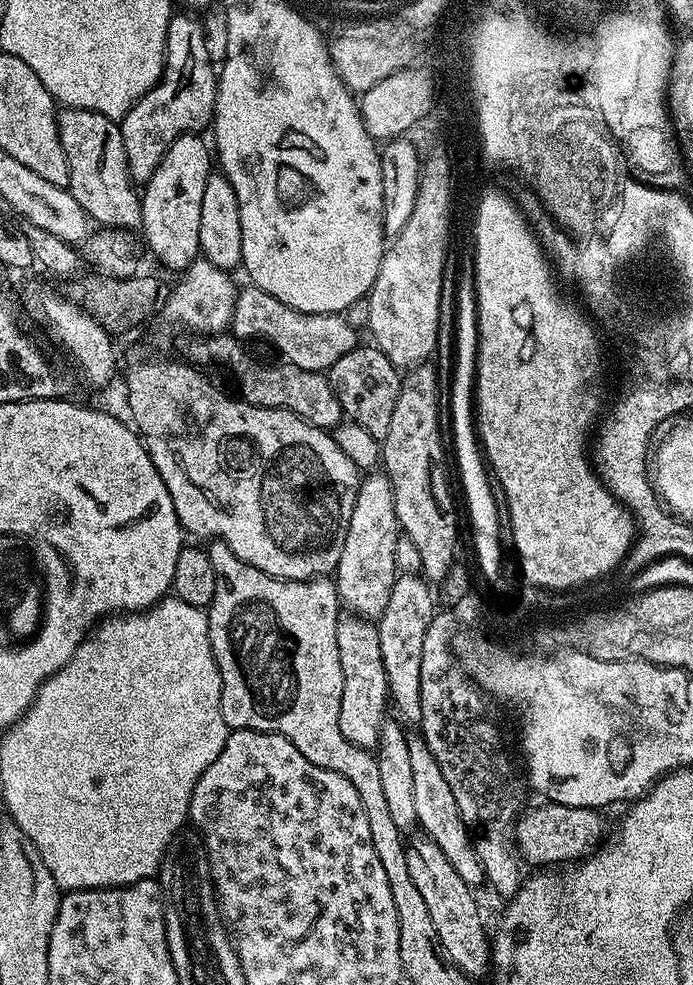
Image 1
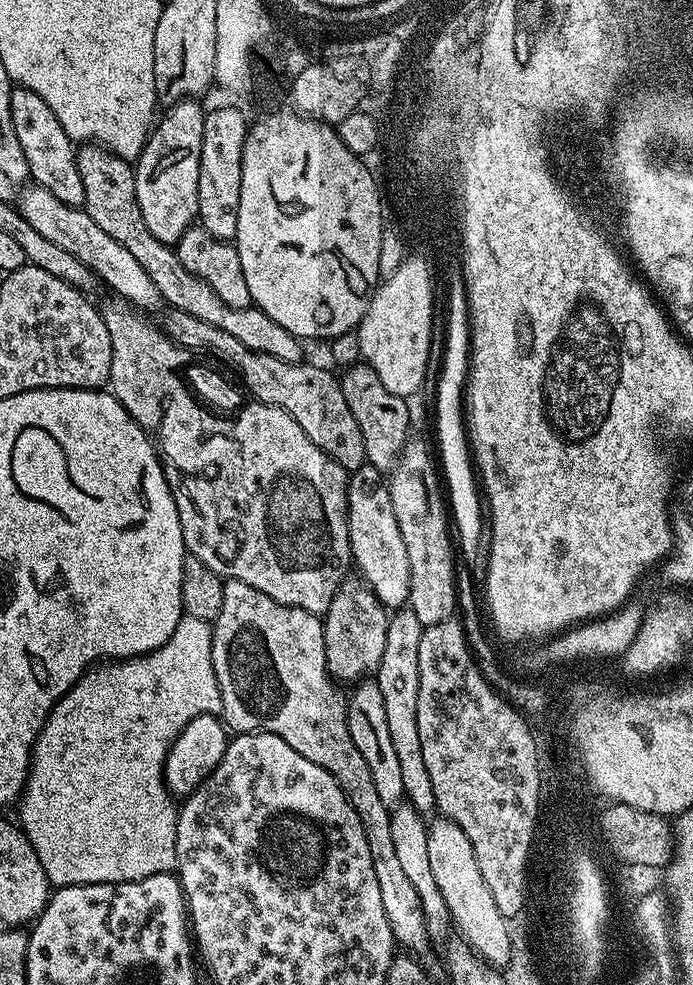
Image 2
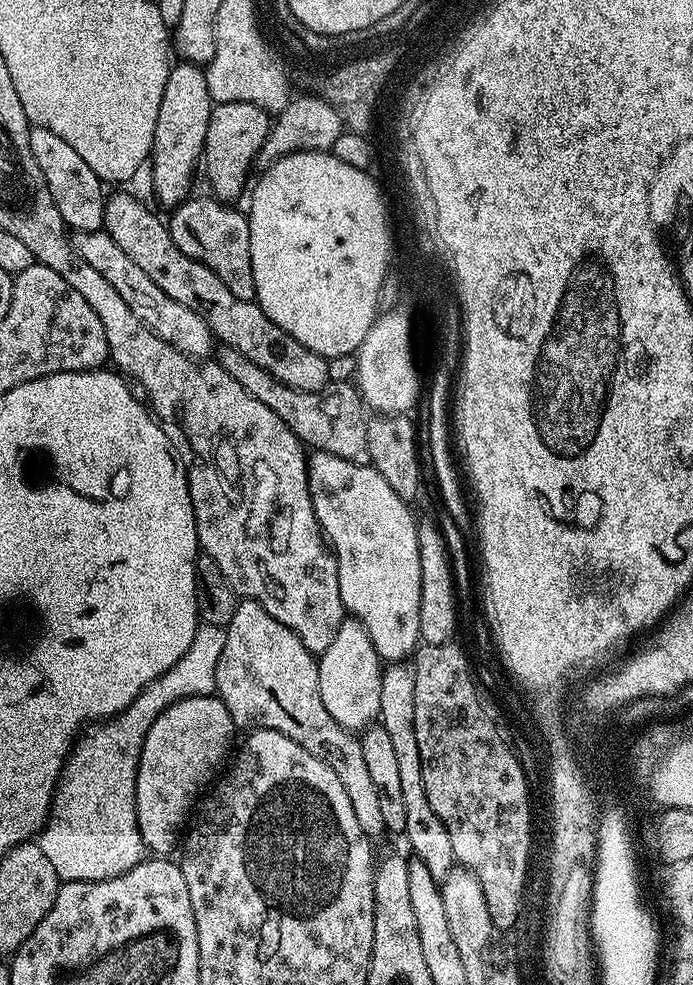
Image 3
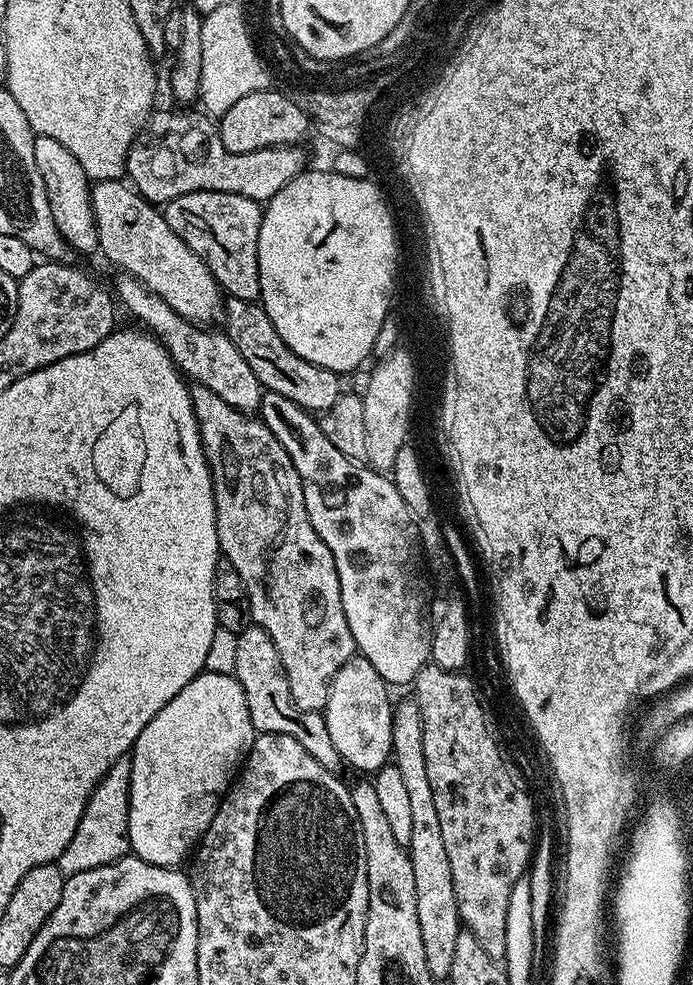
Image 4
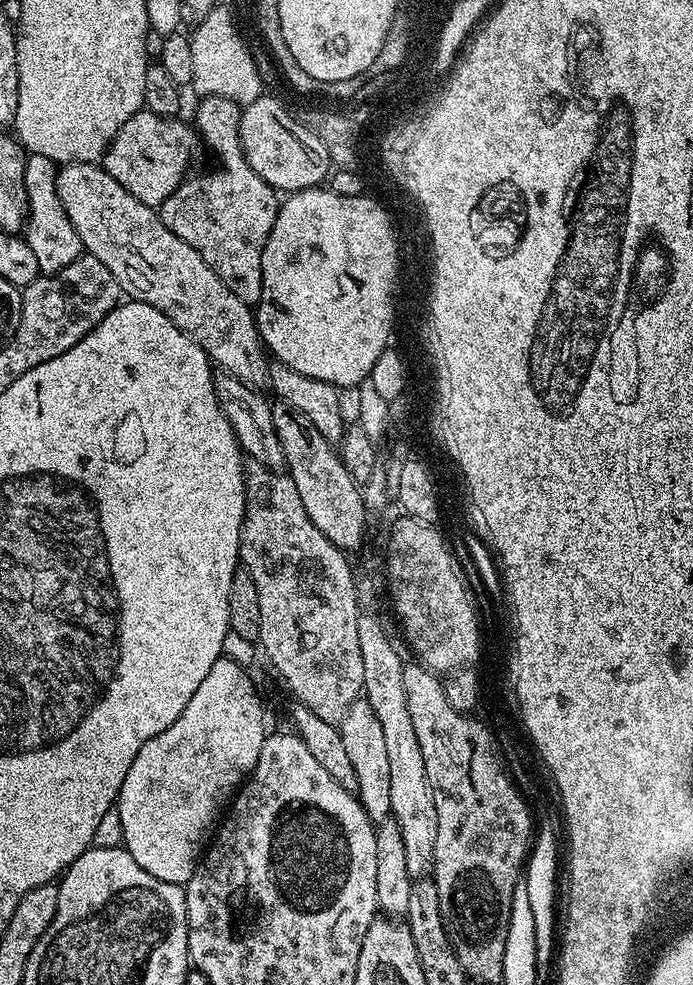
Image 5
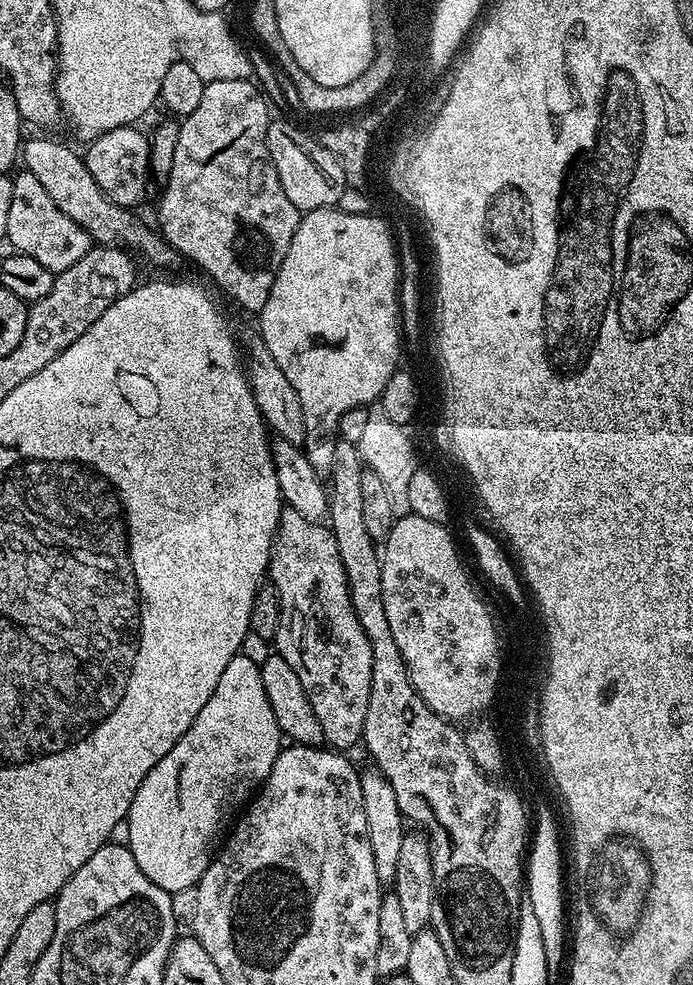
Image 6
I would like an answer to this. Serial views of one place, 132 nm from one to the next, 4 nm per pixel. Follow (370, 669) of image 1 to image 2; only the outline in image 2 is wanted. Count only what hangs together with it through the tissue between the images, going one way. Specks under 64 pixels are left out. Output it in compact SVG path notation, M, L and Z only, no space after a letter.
M364 678L355 685L357 687L346 700L348 710L348 729L354 746L358 746L358 754L366 758L366 766L370 766L370 778L374 778L374 787L382 806L390 810L405 803L406 797L402 786L402 769L390 739L390 730L386 723L386 705L382 702L382 690L378 690L375 679Z

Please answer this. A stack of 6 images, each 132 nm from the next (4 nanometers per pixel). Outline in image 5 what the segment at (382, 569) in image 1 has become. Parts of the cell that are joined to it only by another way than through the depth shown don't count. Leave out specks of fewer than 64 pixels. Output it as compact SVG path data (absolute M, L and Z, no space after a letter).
M366 699L355 700L348 708L348 713L338 725L342 734L342 742L354 765L354 774L358 778L360 791L358 799L364 813L373 822L389 819L392 815L390 806L390 757L386 755L386 741L382 734L382 726L374 710L370 710L370 702Z

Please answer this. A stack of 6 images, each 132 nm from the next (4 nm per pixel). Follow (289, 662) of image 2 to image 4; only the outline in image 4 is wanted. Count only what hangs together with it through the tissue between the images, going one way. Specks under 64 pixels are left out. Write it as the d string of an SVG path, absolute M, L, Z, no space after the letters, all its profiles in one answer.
M249 626L236 637L238 642L238 662L234 673L237 682L246 694L246 706L250 706L250 722L254 722L257 733L273 732L286 734L294 738L306 749L306 754L314 758L327 772L339 773L342 761L338 750L334 750L334 742L330 742L330 730L326 730L323 715L318 712L298 710L294 698L290 694L288 676L280 661L274 642L270 642L270 634L266 630Z

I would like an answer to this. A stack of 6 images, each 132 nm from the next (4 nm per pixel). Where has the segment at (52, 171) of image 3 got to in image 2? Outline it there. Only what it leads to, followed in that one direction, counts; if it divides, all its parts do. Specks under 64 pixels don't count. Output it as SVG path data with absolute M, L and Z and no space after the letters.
M16 86L10 98L10 114L14 118L14 134L18 134L22 154L26 154L29 177L50 190L54 198L62 198L62 202L75 208L81 207L86 198L86 190L82 190L82 178L76 165L77 145L67 136L66 130L62 130L50 106L46 106L46 102L42 102L34 90Z

